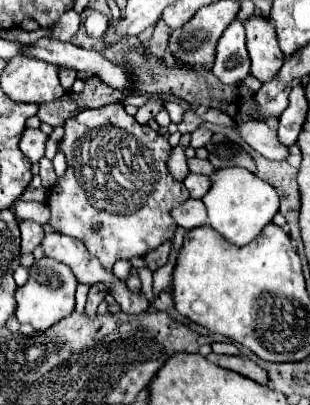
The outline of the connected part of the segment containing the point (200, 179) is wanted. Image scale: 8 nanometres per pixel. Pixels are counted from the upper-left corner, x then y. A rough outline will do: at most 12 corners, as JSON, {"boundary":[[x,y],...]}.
{"boundary":[[188,174],[184,186],[190,198],[202,198],[210,188],[210,178]]}

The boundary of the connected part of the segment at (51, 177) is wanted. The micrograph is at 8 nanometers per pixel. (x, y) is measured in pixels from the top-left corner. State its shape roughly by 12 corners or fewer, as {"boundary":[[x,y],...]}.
{"boundary":[[48,158],[40,160],[42,186],[52,188],[56,174]]}

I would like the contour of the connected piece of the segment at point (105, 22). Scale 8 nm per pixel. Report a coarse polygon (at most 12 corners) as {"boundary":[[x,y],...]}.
{"boundary":[[93,12],[84,25],[90,37],[100,38],[109,18]]}

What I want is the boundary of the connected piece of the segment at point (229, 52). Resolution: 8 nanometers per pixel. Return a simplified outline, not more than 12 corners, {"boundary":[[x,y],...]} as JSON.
{"boundary":[[234,20],[218,40],[212,72],[224,84],[250,74],[244,26]]}

